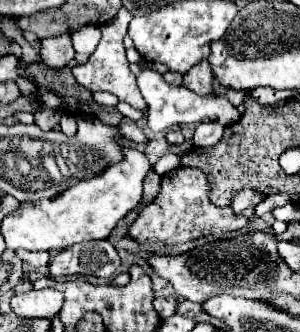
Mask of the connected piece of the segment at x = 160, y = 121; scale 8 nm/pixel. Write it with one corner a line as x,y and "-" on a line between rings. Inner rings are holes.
141,60
141,66
143,66
143,72
141,76
137,76
137,84
143,92
143,98
147,100
147,106
149,106
149,112
147,112
147,120
149,120
149,130
153,132
167,132
173,124
197,124
197,122
203,122
205,118
209,120
219,120
221,126
229,126
229,124
235,124
239,120
239,112
237,108
221,94
215,94
215,96
205,96
205,98
199,98
195,92
191,92
189,88
185,86
171,86
163,80
163,76
159,72
155,72
151,68
151,64
147,64
145,60

